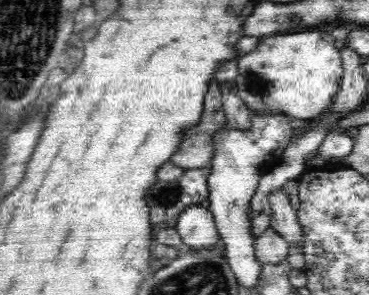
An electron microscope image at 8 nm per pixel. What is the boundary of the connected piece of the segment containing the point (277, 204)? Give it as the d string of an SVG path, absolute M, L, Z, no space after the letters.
M276 189L272 194L269 204L271 212L270 226L276 233L282 235L290 246L303 248L303 231L301 223L298 222L296 212L290 205L290 198L282 189Z

